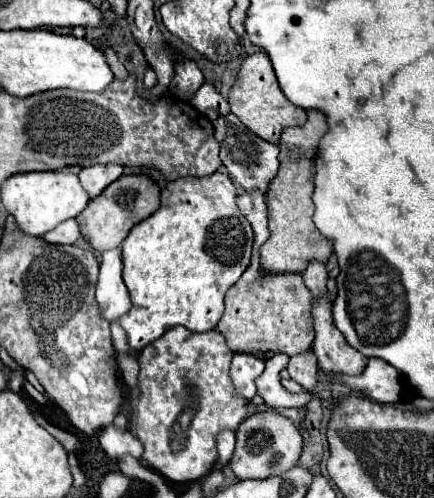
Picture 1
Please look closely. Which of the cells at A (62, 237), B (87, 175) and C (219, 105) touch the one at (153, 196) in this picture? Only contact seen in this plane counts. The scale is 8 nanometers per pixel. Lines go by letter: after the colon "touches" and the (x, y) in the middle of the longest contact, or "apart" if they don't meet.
A: touches (79, 227)
B: touches (106, 186)
C: apart

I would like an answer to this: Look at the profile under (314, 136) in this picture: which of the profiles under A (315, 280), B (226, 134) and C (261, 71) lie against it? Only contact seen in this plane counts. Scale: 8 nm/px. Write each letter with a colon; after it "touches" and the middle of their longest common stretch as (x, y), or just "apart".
A: touches (312, 261)
B: touches (277, 170)
C: touches (293, 126)

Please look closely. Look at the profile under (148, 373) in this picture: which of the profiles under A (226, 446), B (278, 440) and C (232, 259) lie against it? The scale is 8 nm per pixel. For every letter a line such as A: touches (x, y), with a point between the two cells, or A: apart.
A: touches (216, 444)
B: touches (241, 423)
C: touches (174, 326)

